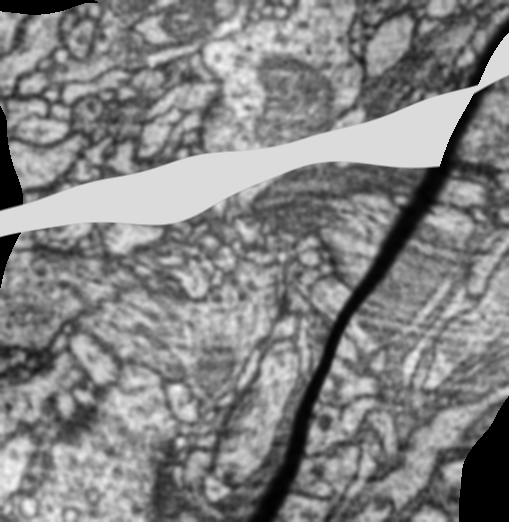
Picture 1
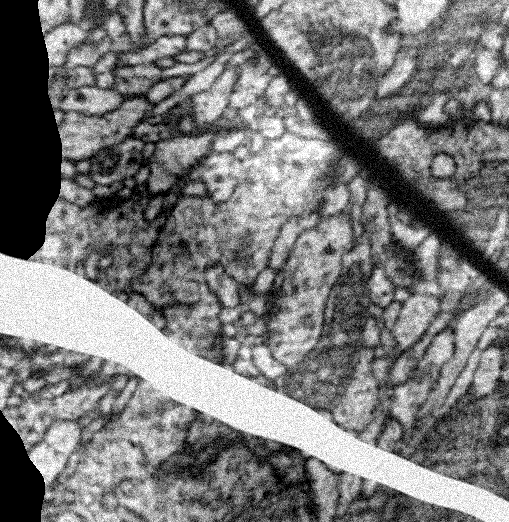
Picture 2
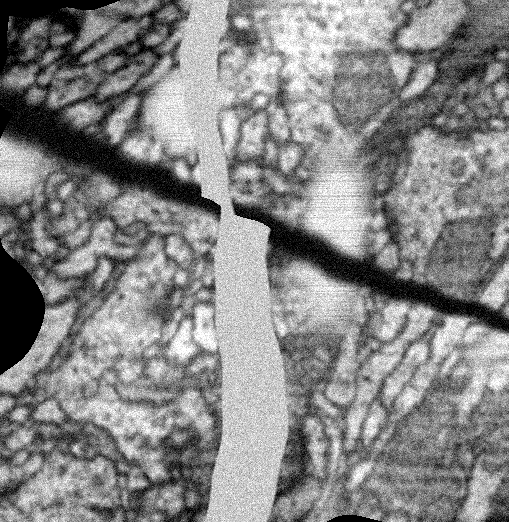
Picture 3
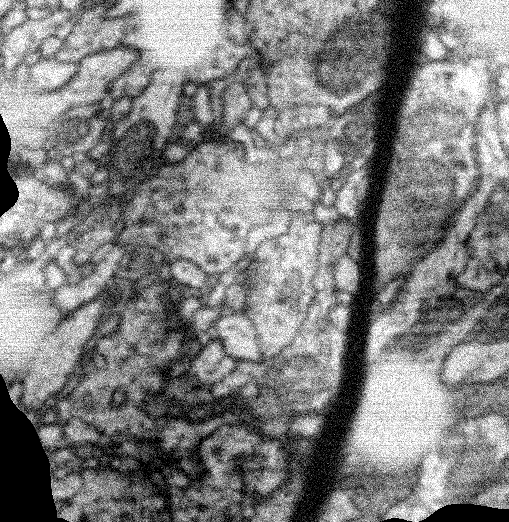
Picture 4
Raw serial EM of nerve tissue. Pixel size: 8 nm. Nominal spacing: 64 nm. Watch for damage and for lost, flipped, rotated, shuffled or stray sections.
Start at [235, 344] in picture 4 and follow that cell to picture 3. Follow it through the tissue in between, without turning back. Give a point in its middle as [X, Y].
[204, 330]

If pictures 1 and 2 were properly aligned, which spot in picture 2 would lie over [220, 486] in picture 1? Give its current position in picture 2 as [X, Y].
[279, 366]

